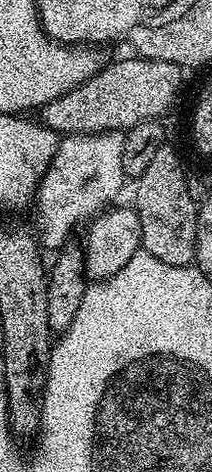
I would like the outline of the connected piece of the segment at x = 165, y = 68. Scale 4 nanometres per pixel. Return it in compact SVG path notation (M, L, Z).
M133 59L118 60L115 64L107 63L92 78L88 78L88 82L68 90L68 94L48 102L45 108L41 109L41 123L56 133L77 136L87 132L125 133L127 128L136 126L140 122L165 117L165 112L177 102L178 95L182 92L183 69L172 62L164 62L163 60Z

